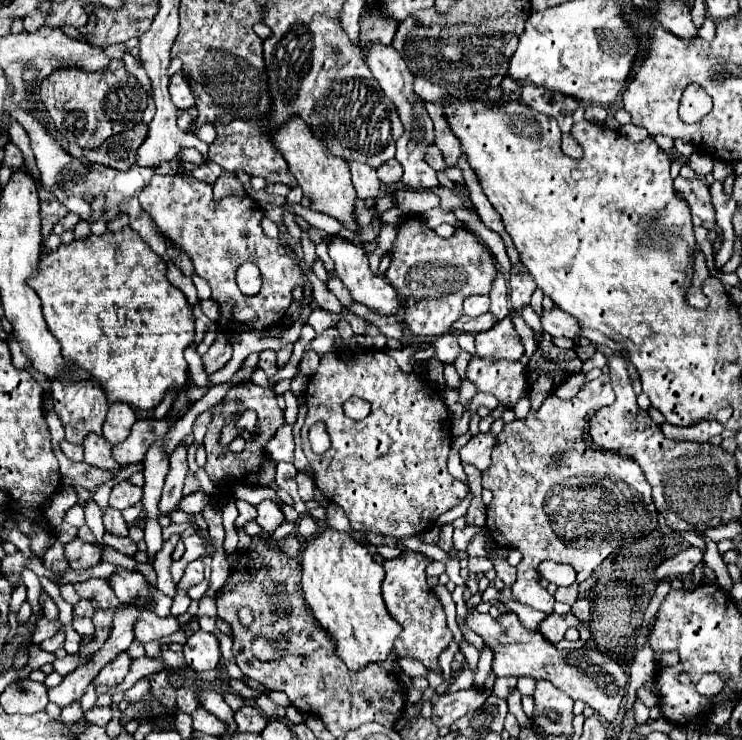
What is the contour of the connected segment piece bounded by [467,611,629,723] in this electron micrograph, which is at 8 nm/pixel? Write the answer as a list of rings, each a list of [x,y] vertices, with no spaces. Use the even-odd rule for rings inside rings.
[[[471,611],[467,615],[467,627],[479,633],[483,641],[493,649],[495,653],[493,673],[497,677],[515,675],[515,677],[531,677],[535,681],[541,679],[551,681],[557,689],[563,689],[573,701],[581,699],[585,705],[595,709],[605,723],[615,721],[621,707],[621,699],[625,697],[629,683],[625,667],[617,659],[589,647],[561,653],[555,645],[543,639],[541,633],[525,629],[515,613],[505,613],[501,619],[493,619],[491,615],[481,615],[477,611]]]

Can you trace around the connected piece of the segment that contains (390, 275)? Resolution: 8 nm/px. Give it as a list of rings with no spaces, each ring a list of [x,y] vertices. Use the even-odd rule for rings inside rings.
[[[405,217],[399,227],[399,235],[393,243],[393,261],[391,267],[385,271],[385,279],[395,287],[399,297],[407,301],[405,309],[405,327],[415,335],[443,335],[449,327],[463,315],[463,301],[469,295],[489,295],[491,283],[497,277],[497,265],[493,263],[493,253],[481,245],[479,239],[471,231],[459,229],[449,239],[439,237],[433,229],[425,225],[421,217]]]

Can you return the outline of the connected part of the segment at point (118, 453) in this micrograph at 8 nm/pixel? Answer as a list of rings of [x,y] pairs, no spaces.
[[[171,415],[169,419],[141,419],[141,421],[137,421],[131,429],[131,435],[123,443],[113,447],[115,461],[121,465],[139,463],[145,457],[145,453],[149,451],[149,447],[155,441],[163,439],[163,435],[169,431],[173,417],[177,417],[177,415]]]

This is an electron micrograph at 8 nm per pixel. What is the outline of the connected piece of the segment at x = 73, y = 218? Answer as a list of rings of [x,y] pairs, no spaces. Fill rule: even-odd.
[[[67,213],[57,225],[55,225],[55,235],[61,235],[63,231],[69,231],[69,229],[73,229],[77,223],[81,221],[81,217],[79,215],[75,215],[75,213]]]

